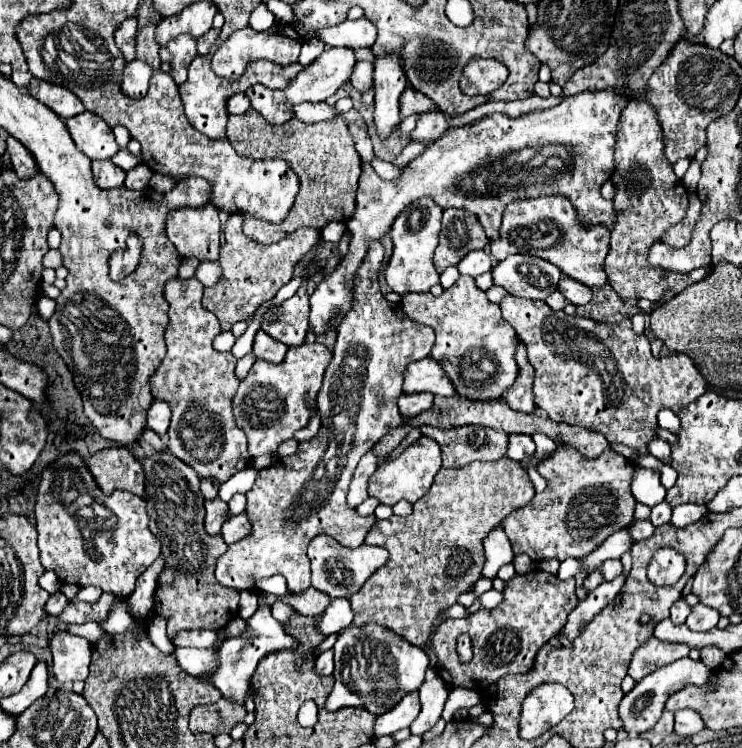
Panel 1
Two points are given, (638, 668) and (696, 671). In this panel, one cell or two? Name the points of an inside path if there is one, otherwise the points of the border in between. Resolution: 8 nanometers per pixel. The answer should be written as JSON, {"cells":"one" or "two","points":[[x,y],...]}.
{"cells":"two","points":[[637,682],[661,669],[661,666],[666,666],[681,658],[689,657]]}

